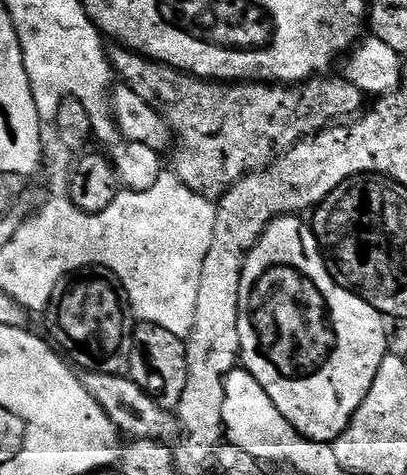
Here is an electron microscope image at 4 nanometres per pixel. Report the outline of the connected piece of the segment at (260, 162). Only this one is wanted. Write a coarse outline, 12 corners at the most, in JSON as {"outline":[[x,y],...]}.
{"outline":[[112,46],[118,78],[177,140],[174,175],[218,201],[363,91],[198,79]]}

